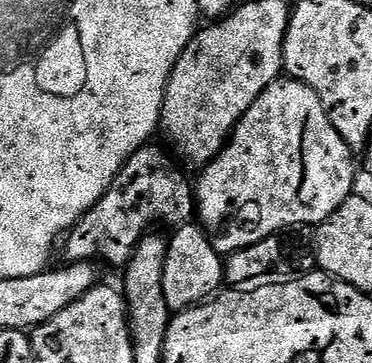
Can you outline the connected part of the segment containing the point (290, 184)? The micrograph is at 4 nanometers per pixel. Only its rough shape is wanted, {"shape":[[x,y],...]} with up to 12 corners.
{"shape":[[275,79],[194,183],[221,256],[325,223],[356,163]]}

